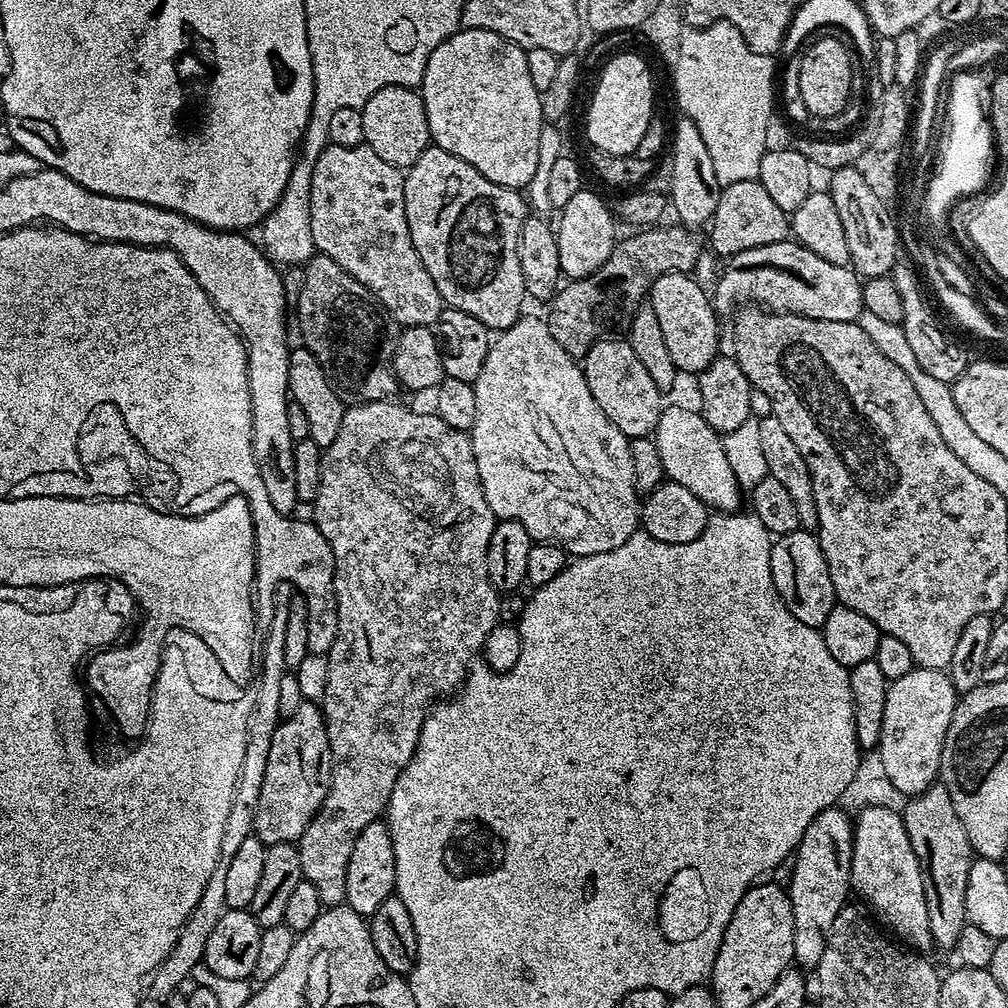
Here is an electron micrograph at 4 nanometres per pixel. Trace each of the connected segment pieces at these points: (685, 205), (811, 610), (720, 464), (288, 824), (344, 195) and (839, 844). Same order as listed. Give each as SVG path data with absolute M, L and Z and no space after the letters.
M680 118L672 132L672 192L670 191L670 208L685 228L700 230L711 221L718 206L721 184L714 174L714 158L702 142L702 134L687 118Z
M797 530L775 537L770 554L770 574L790 614L794 614L798 622L806 622L806 626L823 629L830 610L837 607L838 601L819 539L808 530Z
M669 403L658 418L654 439L658 458L662 458L664 475L671 483L686 486L690 494L717 513L731 514L741 507L742 485L726 459L721 433L714 431L699 410Z
M306 702L293 716L281 719L270 738L270 758L266 758L266 778L258 794L252 830L264 843L291 844L310 826L328 793L332 781L332 751L326 734L321 705Z
M328 144L320 151L310 178L310 234L314 238L316 252L326 258L334 258L346 274L362 282L362 286L372 292L397 325L404 328L435 325L438 314L442 314L446 305L438 294L438 286L434 286L434 278L430 278L426 266L422 266L422 258L418 258L418 250L414 250L414 242L410 238L410 226L406 222L404 172L378 158L367 144Z
M833 806L822 810L822 814L818 814L810 826L806 826L806 834L802 834L802 842L794 853L794 878L786 891L794 910L792 958L804 970L814 970L820 965L826 934L832 929L836 915L849 903L854 820L842 809L843 807Z

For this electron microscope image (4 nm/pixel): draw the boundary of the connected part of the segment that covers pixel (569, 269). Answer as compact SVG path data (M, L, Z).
M581 190L578 194L574 194L574 198L570 198L570 202L566 202L566 206L559 209L560 224L555 225L558 262L561 273L568 280L581 280L594 274L594 270L598 270L598 266L602 266L602 262L610 258L618 239L616 233L618 224L609 201L604 201L596 192L588 191Z

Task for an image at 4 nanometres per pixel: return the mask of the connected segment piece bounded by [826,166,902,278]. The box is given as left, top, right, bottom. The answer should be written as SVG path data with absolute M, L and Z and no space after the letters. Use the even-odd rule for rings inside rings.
M856 166L835 169L826 190L832 195L834 206L838 206L838 216L846 230L852 271L861 278L887 276L897 267L896 255L902 252L901 234L898 224L892 220L889 205L880 201L879 194L868 185L867 178L858 169Z

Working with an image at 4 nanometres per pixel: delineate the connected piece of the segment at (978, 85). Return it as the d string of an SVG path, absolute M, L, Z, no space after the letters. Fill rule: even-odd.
M960 71L956 73L960 80L950 80L946 88L954 126L947 138L947 148L942 151L941 171L935 175L932 184L932 196L936 196L936 204L944 204L944 208L949 208L948 204L951 204L954 209L965 198L975 197L979 188L987 186L992 176L994 157L992 122L986 108L980 105L980 100L976 100L976 92L984 92L984 80L968 80L968 74L963 76Z

